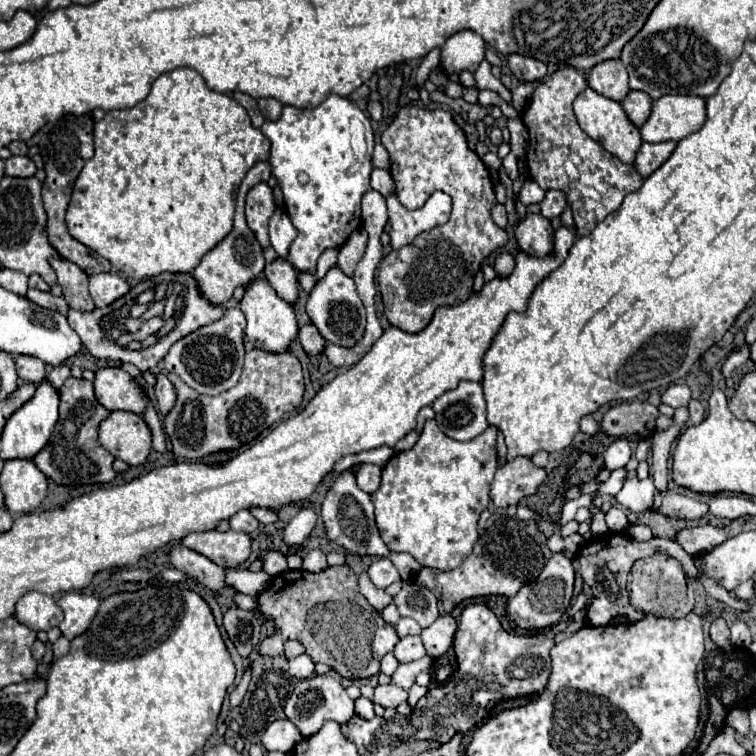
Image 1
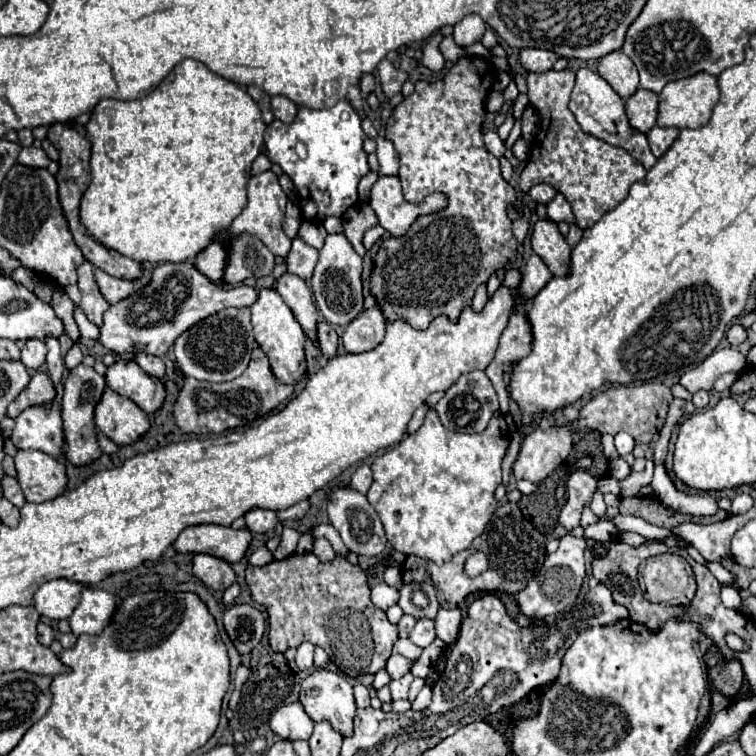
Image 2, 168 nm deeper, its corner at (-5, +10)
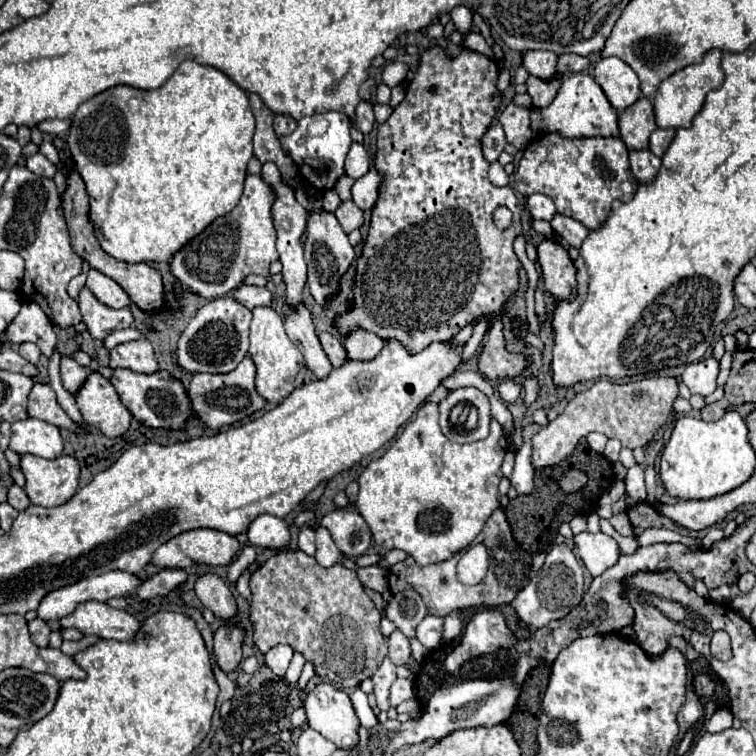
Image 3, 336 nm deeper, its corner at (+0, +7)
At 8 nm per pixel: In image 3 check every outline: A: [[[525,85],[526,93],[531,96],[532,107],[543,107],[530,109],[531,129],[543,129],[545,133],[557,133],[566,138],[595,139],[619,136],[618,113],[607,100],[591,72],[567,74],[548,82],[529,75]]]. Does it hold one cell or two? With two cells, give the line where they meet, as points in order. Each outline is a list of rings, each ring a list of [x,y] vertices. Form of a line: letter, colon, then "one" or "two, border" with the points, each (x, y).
A: two, border (560, 79), (558, 89), (553, 98), (548, 104), (542, 106)

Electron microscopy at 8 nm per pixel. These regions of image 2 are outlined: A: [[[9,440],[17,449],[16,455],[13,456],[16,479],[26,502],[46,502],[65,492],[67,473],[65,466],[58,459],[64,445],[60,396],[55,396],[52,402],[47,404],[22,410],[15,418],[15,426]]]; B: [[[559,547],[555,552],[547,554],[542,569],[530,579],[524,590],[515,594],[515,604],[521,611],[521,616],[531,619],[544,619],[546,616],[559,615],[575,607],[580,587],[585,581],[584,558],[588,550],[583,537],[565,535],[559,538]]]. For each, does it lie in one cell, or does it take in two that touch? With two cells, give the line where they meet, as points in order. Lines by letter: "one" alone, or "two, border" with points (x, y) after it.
A: two, border (17, 449), (38, 449), (57, 459)
B: one

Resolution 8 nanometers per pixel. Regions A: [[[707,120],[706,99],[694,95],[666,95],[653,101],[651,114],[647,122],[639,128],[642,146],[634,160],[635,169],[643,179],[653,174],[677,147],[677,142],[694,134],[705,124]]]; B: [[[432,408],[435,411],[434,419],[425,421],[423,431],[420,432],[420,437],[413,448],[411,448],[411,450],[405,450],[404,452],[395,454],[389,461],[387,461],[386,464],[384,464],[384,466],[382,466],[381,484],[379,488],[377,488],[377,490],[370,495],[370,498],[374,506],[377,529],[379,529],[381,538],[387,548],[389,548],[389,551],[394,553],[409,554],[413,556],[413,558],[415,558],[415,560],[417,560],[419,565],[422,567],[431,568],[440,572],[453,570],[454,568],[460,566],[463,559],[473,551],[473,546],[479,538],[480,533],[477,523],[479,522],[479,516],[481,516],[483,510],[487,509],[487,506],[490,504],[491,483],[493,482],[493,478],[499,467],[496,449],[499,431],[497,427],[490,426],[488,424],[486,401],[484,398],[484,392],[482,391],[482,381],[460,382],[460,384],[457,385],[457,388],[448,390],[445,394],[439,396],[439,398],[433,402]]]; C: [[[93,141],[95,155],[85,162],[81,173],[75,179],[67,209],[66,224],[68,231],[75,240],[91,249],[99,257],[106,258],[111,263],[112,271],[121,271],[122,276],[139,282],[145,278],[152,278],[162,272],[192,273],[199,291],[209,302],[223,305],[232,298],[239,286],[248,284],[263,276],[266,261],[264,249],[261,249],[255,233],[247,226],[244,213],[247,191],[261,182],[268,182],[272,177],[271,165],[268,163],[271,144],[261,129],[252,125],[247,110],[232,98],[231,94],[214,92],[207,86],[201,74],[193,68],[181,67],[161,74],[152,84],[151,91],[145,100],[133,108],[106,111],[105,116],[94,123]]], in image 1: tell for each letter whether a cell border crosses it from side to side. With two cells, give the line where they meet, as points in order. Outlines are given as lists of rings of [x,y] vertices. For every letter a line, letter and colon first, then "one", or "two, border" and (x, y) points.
A: two, border (643, 143), (662, 142), (669, 139), (672, 139), (675, 143)
B: two, border (434, 419), (436, 425), (445, 434), (460, 441), (475, 437), (489, 426)
C: two, border (267, 161), (257, 161), (246, 172), (235, 194), (232, 227), (198, 262), (193, 272)

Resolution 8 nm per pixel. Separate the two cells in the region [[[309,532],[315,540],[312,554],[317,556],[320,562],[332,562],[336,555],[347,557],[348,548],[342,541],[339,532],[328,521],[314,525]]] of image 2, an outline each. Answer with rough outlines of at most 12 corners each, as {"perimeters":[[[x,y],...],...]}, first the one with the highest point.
{"perimeters":[[[328,521],[314,525],[314,540],[326,538],[337,555],[347,557],[348,548]],[[326,538],[315,539],[312,554],[322,563],[337,555]]]}

